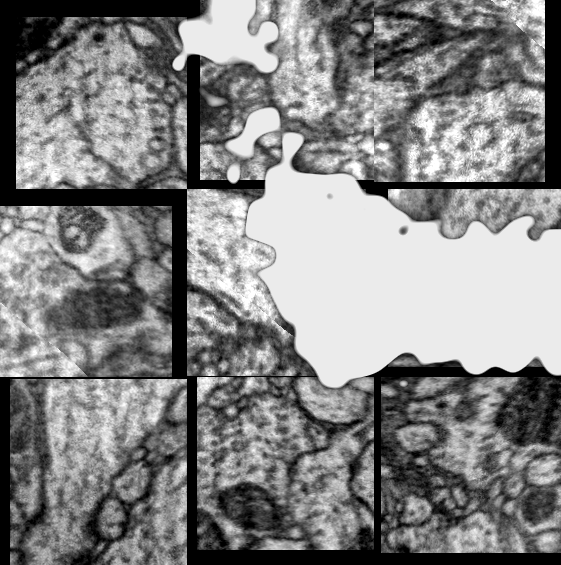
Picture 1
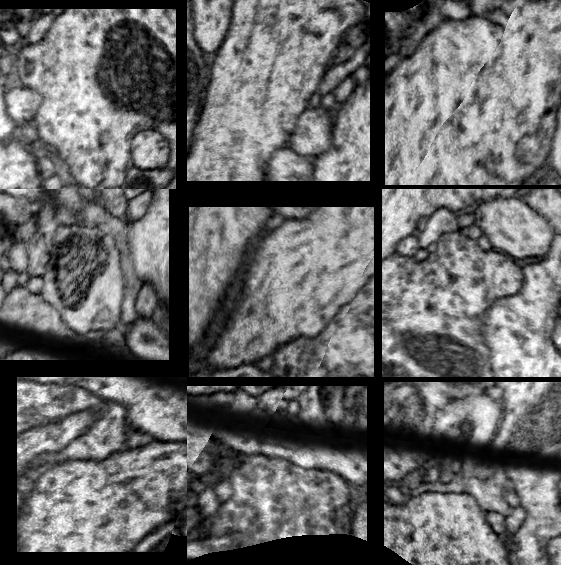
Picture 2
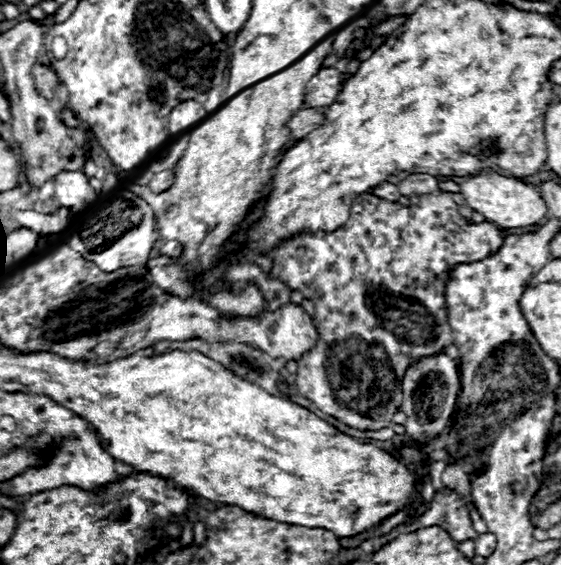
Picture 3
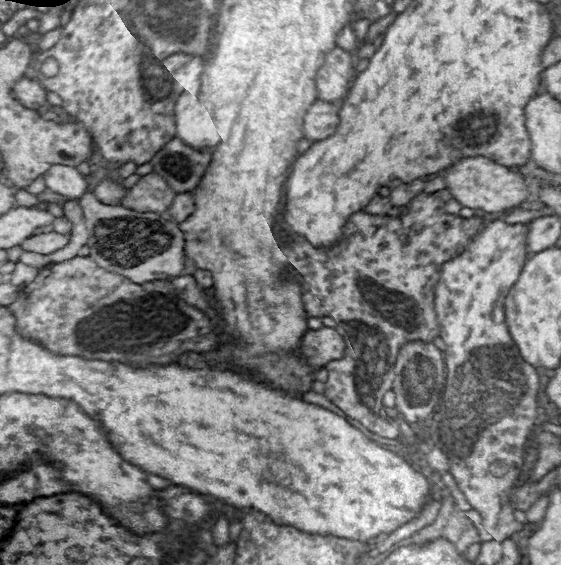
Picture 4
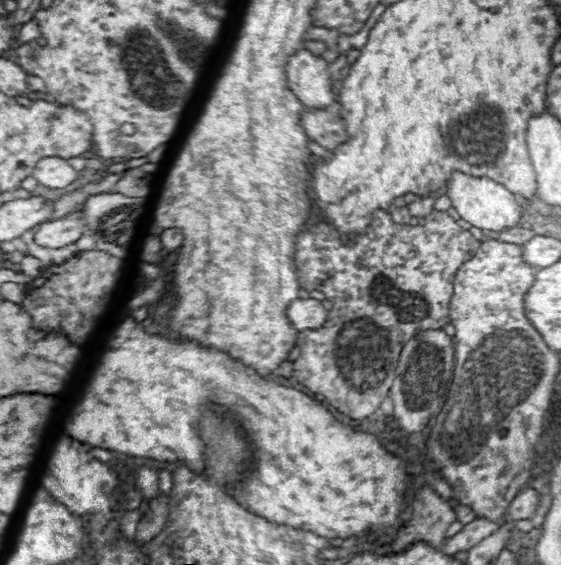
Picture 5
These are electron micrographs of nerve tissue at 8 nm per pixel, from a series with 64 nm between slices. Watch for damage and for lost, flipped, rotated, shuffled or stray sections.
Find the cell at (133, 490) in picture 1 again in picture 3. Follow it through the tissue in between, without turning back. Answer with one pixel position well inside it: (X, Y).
(323, 89)

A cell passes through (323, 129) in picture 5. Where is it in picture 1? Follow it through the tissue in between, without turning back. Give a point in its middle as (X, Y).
(113, 516)

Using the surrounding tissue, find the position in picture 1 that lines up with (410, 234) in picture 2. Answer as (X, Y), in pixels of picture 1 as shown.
(223, 384)

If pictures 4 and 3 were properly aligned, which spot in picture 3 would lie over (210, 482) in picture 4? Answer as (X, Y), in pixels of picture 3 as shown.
(175, 467)

